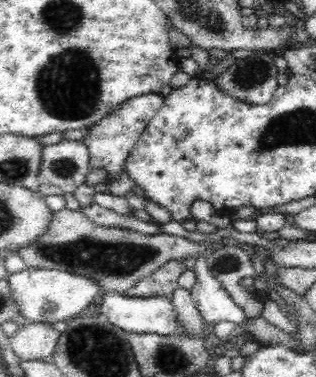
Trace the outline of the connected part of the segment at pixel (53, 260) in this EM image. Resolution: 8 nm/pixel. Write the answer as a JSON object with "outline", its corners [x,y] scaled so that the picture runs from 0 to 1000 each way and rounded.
{"outline":[[[187,554],[168,568],[149,621],[117,642],[66,658],[57,674],[89,708],[203,716],[278,737],[320,775],[396,777],[434,748],[484,727],[525,695],[655,682],[668,668],[712,658],[703,642],[614,642],[589,629],[528,618],[459,623],[386,605],[307,599],[259,557]]]}

